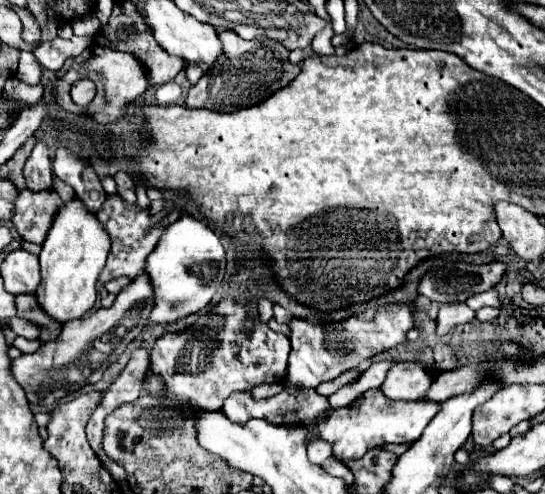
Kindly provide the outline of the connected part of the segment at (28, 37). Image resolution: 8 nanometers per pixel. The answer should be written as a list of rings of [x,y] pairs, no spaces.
[[[32,17],[32,25],[24,25],[22,37],[24,37],[24,41],[40,41],[40,25],[34,17]]]

